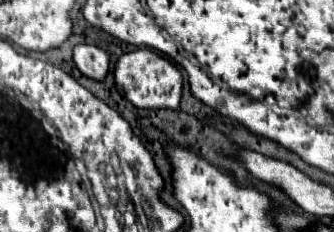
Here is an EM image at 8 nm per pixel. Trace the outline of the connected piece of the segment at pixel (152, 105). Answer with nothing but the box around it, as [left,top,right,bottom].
[115,49,183,109]

